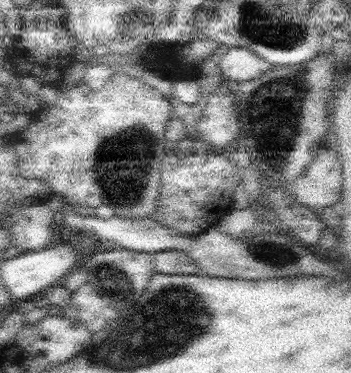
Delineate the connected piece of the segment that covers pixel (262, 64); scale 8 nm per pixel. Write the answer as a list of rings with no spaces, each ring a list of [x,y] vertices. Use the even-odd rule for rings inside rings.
[[[230,47],[219,62],[222,76],[229,80],[248,82],[268,72],[274,65],[249,48]]]

